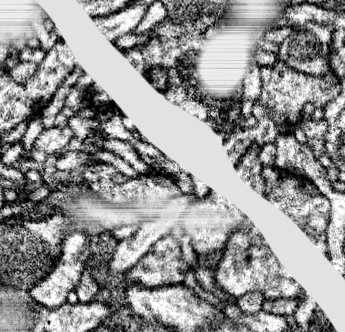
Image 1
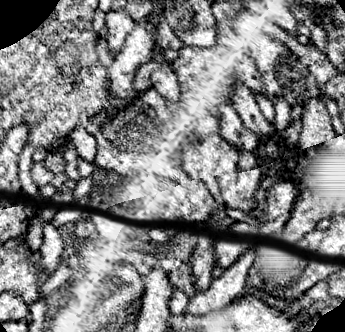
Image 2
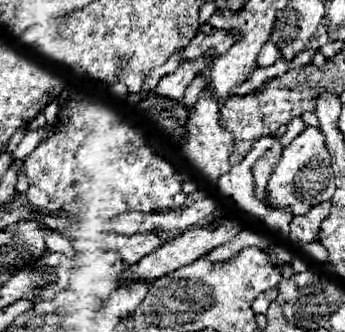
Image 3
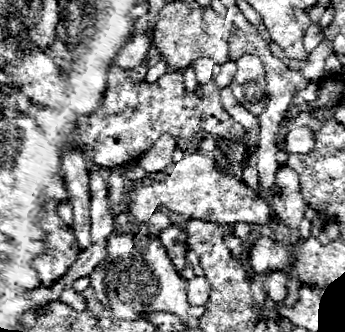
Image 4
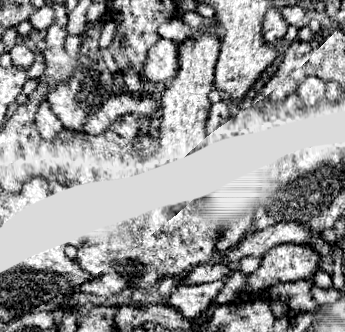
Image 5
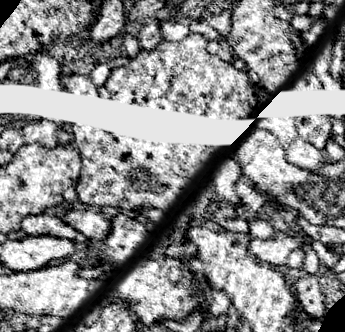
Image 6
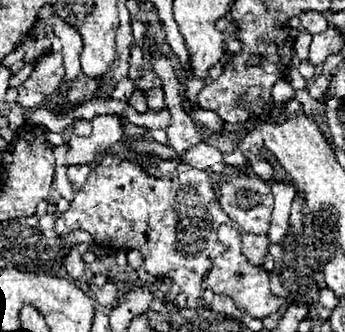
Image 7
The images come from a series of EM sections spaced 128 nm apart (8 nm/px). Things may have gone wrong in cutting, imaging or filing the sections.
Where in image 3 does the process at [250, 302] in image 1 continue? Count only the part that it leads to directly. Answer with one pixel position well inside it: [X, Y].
[304, 229]

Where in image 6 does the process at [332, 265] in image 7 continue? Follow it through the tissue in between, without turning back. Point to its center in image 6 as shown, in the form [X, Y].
[20, 254]

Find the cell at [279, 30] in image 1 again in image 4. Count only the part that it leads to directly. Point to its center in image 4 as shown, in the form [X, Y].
[276, 283]

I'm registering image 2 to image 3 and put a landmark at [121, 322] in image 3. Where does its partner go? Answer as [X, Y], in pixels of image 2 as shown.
[243, 325]

